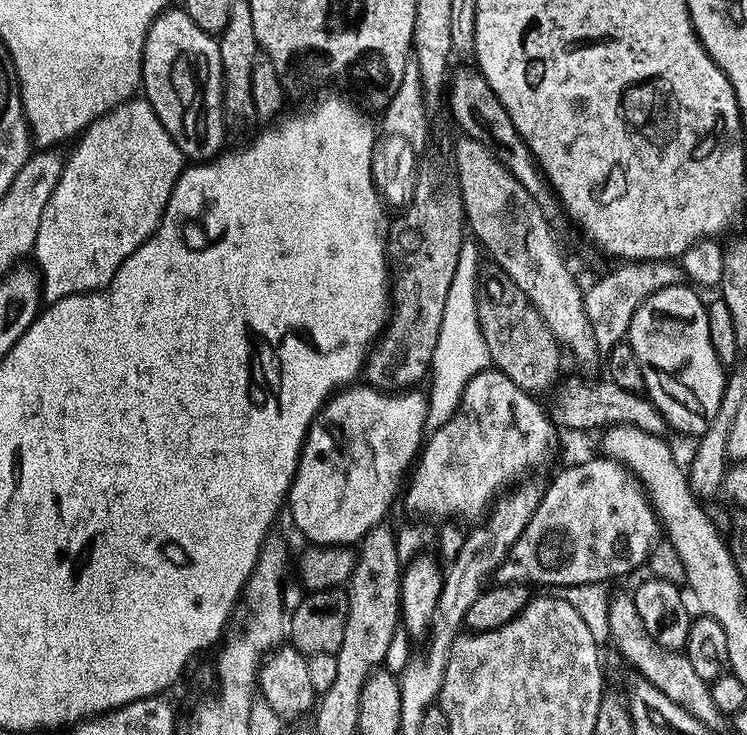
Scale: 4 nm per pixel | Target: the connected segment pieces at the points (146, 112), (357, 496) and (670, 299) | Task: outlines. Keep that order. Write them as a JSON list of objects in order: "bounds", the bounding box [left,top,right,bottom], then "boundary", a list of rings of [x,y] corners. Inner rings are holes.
[{"bounds":[34,98,186,302],"boundary":[[[143,98],[126,100],[118,107],[105,112],[104,115],[96,117],[84,129],[75,144],[76,149],[73,150],[72,157],[69,155],[64,163],[64,170],[58,180],[58,186],[54,186],[54,194],[50,194],[50,202],[46,202],[46,210],[42,210],[42,222],[38,226],[38,238],[34,249],[34,261],[36,260],[37,266],[40,267],[38,275],[42,285],[42,296],[48,302],[61,300],[79,292],[95,292],[107,288],[116,271],[122,266],[122,262],[126,262],[126,258],[130,258],[130,254],[134,254],[134,250],[138,250],[138,246],[142,246],[152,237],[154,230],[160,225],[160,219],[166,210],[166,202],[178,182],[180,173],[186,167],[186,158],[178,150],[174,138],[170,138],[170,134],[166,134],[162,122],[158,122],[158,114],[154,114],[152,107]]]},{"bounds":[286,382,428,546],"boundary":[[[360,382],[345,387],[325,400],[312,419],[304,445],[300,447],[300,461],[286,501],[287,511],[292,511],[292,520],[296,523],[297,530],[308,542],[316,546],[352,546],[363,540],[371,528],[385,519],[384,515],[387,514],[396,491],[397,496],[401,491],[402,481],[410,465],[417,459],[426,436],[428,396],[423,391],[418,391],[420,390],[404,390],[399,394],[389,394]]]},{"bounds":[626,287,726,438],"boundary":[[[682,287],[662,288],[642,301],[630,322],[626,340],[631,344],[634,354],[638,354],[638,358],[644,363],[645,369],[657,368],[660,372],[680,372],[680,384],[649,383],[646,395],[671,427],[673,424],[678,431],[699,438],[718,412],[724,392],[726,368],[714,350],[714,342],[710,340],[710,322],[705,301],[700,301],[699,291],[691,292],[690,289]]]}]

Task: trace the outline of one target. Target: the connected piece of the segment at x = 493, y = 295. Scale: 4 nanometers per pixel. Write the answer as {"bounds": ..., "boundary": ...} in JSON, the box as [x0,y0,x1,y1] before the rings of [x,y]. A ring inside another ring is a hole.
{"bounds":[477,275,562,394],"boundary":[[[495,275],[483,281],[477,302],[478,322],[489,347],[491,367],[506,374],[506,378],[510,378],[510,382],[519,388],[533,394],[548,392],[552,387],[553,391],[561,379],[562,345],[543,321],[542,314],[531,304],[530,298],[505,275]]]}

